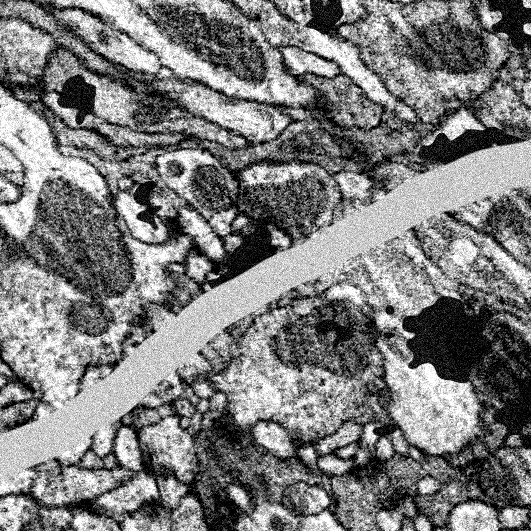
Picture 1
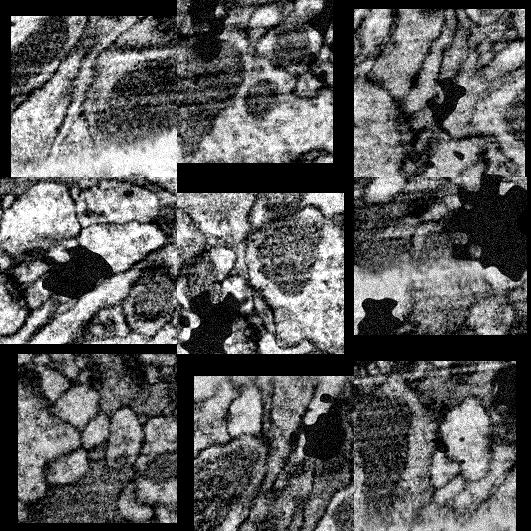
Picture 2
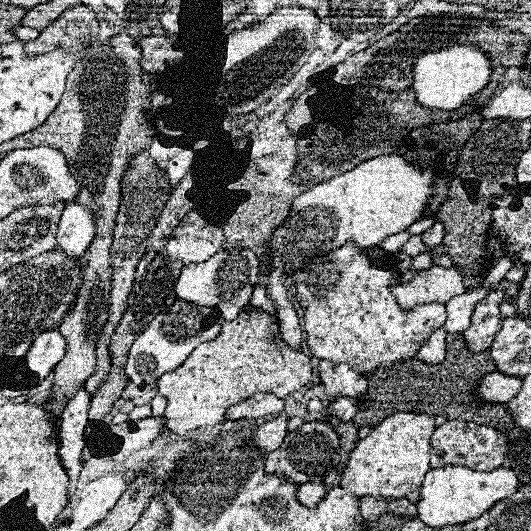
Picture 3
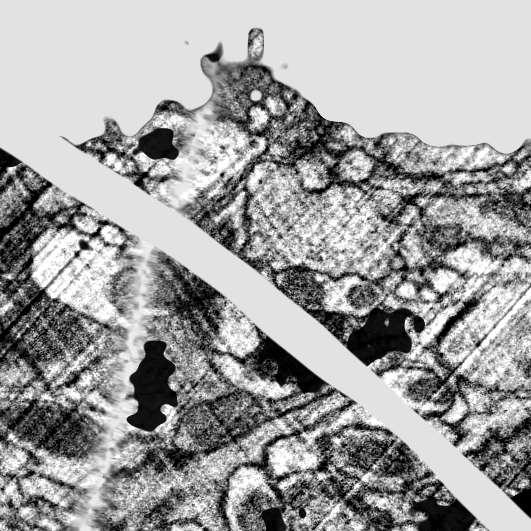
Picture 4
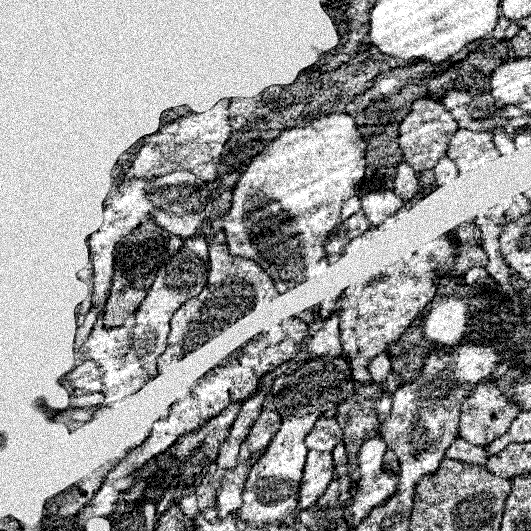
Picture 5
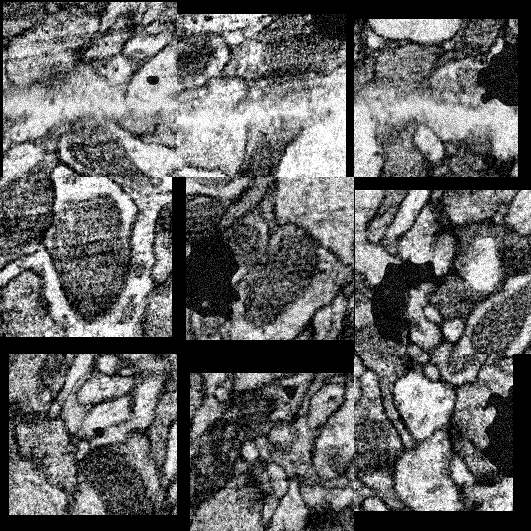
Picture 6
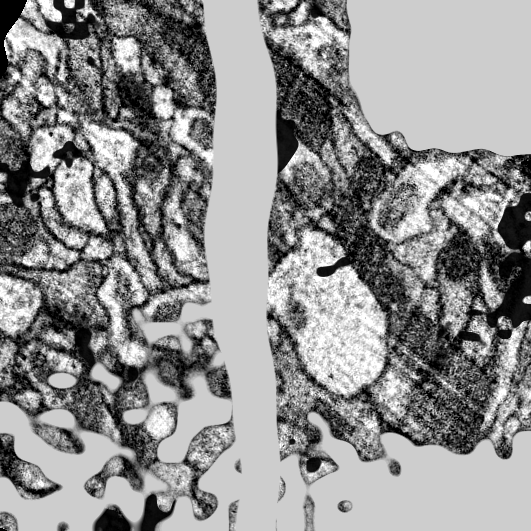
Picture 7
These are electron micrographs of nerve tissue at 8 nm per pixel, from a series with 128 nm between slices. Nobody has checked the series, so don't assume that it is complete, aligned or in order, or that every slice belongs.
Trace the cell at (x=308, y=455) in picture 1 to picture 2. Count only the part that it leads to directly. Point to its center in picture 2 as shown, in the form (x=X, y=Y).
(x=97, y=431)

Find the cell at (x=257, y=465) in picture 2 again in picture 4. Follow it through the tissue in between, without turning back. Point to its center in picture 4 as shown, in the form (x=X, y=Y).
(x=379, y=459)

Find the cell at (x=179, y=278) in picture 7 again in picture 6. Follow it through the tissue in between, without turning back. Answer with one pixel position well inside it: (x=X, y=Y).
(x=327, y=326)

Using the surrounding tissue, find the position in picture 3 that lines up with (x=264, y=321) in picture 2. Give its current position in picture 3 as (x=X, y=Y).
(x=290, y=338)

